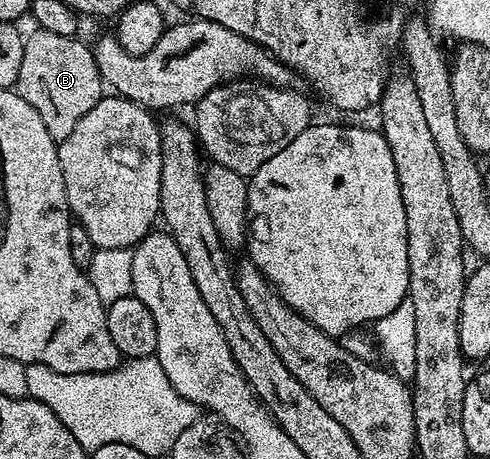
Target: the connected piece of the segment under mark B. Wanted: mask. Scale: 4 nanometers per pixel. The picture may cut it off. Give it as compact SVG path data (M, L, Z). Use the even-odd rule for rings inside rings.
M39 28L33 32L22 42L24 55L20 59L16 91L40 114L44 127L48 127L48 135L54 141L63 141L103 97L104 82L89 44L78 41L77 36L52 35L52 31Z

